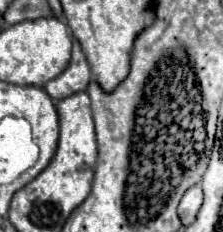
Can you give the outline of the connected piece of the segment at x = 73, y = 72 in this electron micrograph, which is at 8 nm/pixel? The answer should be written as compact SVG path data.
M73 40L73 56L71 56L67 70L63 74L59 74L57 78L53 78L51 82L47 82L45 90L53 100L61 100L75 92L87 90L89 84L91 84L91 68L87 64L87 58L85 58L79 42Z

